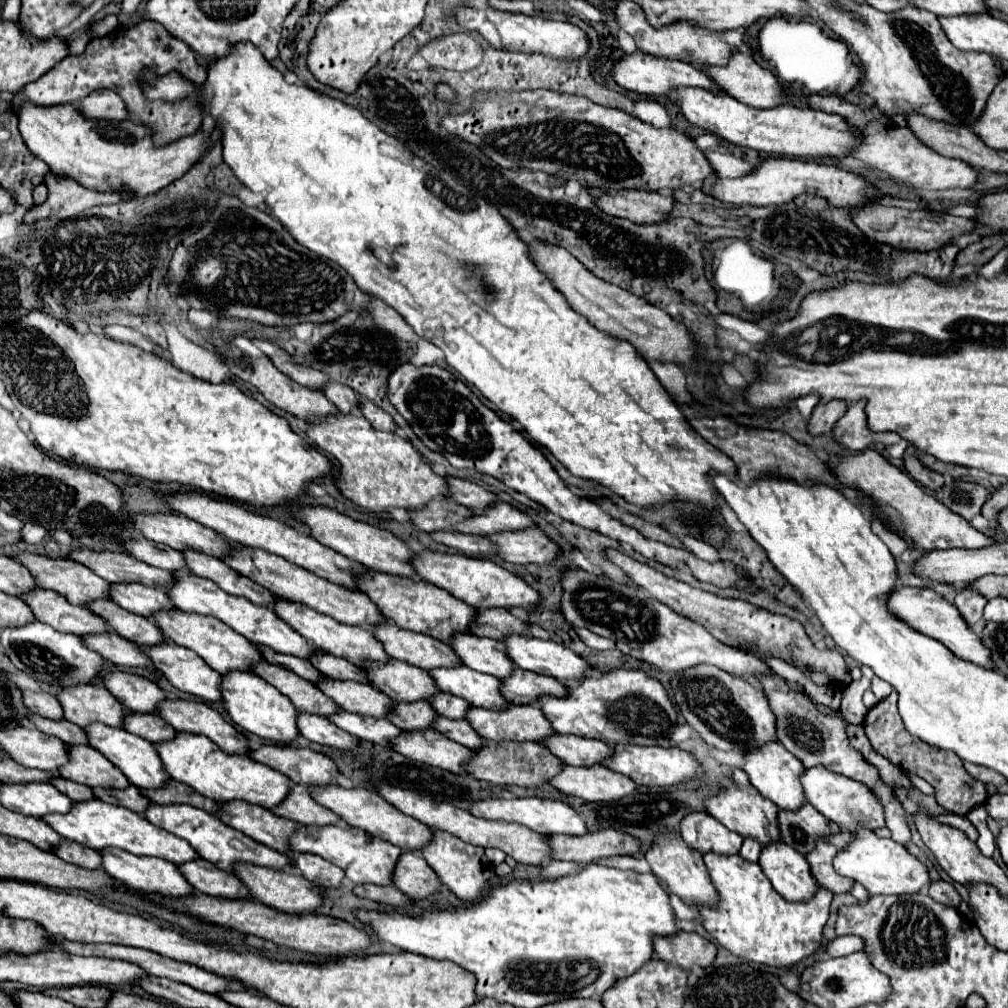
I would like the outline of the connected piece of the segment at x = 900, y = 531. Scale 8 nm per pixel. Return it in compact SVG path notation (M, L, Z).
M865 449L861 453L855 453L851 457L845 457L839 461L839 465L833 465L833 471L837 479L847 487L859 487L863 493L867 493L887 515L887 525L897 531L897 535L907 535L915 541L917 547L923 547L927 551L933 549L979 549L995 543L995 539L979 533L969 521L961 519L957 513L949 511L945 505L941 505L933 495L927 495L907 473L899 471L895 465L891 465L885 457L881 457L873 449Z

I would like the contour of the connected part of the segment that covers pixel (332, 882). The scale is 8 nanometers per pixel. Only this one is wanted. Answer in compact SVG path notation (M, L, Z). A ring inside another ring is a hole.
M301 853L301 855L297 855L295 865L305 879L309 879L311 883L321 885L321 887L339 887L341 881L345 879L345 873L341 869L337 869L333 863L321 859L319 855Z

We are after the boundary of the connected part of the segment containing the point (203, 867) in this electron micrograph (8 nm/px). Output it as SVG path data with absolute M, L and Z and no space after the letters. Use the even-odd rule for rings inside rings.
M201 857L193 859L193 863L183 863L177 869L181 871L181 875L185 875L185 879L189 879L189 883L193 883L193 889L199 893L213 895L213 897L225 897L225 899L249 899L251 897L247 887L233 873L221 871L213 867L213 863Z

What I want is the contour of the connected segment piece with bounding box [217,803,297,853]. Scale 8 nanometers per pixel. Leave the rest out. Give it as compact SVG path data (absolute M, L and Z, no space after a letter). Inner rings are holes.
M217 803L221 811L217 817L225 823L235 827L237 831L245 833L257 843L263 843L279 853L289 851L289 835L295 831L297 823L277 817L265 807L249 807L249 803Z

